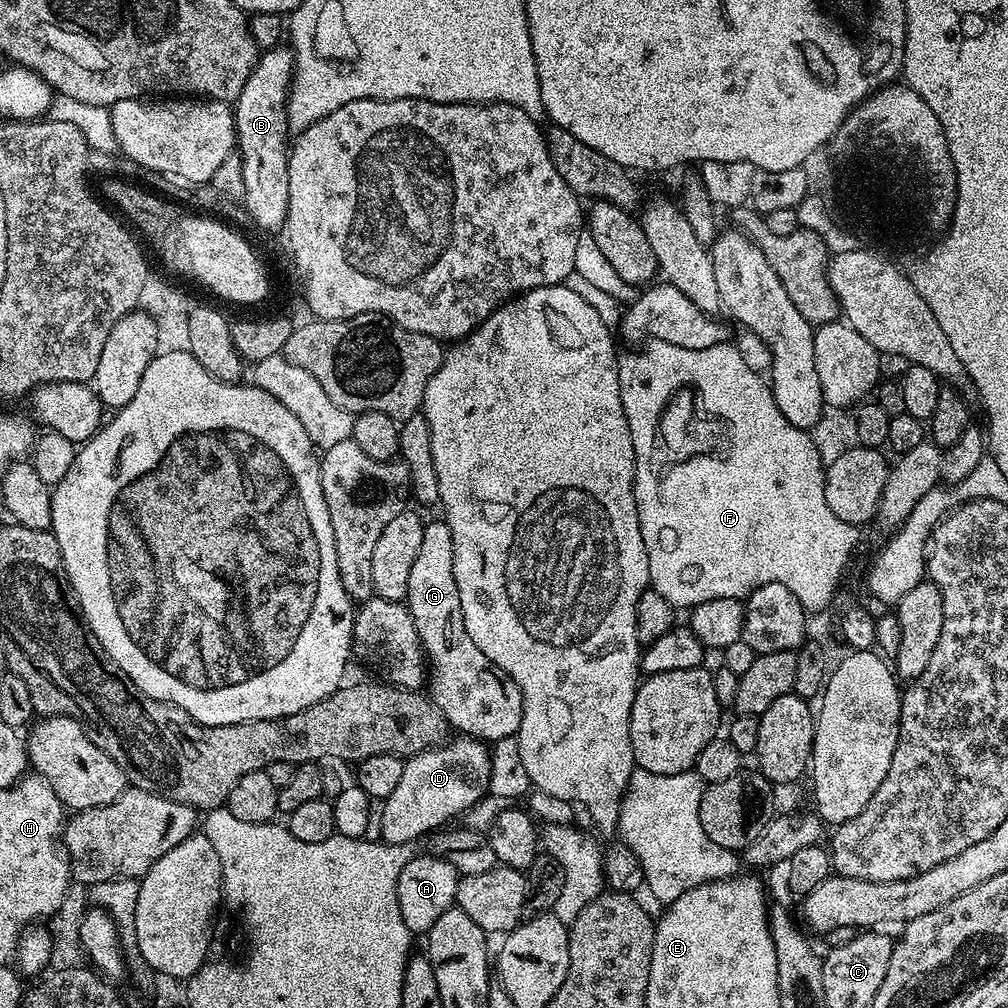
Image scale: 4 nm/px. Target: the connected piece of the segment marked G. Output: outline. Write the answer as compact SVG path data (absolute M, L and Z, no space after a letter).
M443 518L429 519L422 530L422 546L410 570L406 607L414 618L430 669L430 698L449 725L457 733L485 742L516 736L522 722L522 694L513 680L494 666L470 642L470 634L466 634L458 582L454 582L454 538L450 538L450 526Z

